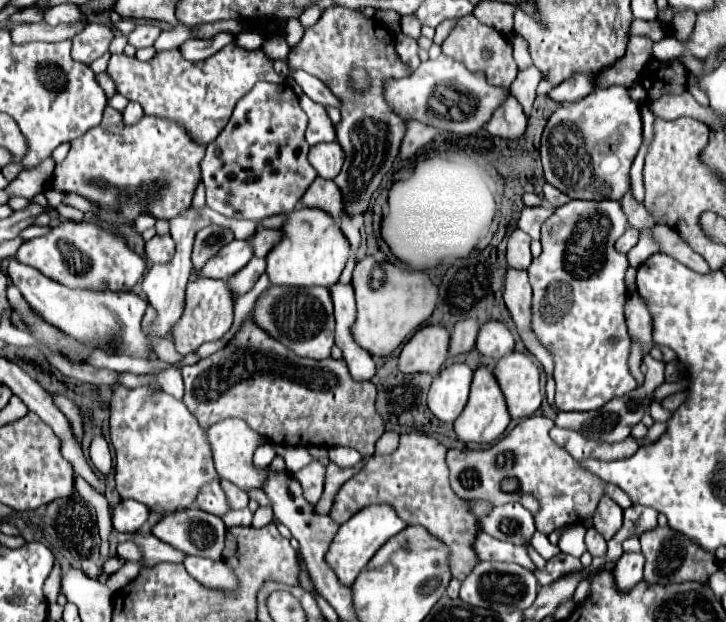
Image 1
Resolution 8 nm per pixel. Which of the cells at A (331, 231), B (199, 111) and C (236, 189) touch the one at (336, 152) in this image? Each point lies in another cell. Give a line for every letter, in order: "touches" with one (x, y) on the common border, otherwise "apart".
A: apart
B: apart
C: touches (310, 163)

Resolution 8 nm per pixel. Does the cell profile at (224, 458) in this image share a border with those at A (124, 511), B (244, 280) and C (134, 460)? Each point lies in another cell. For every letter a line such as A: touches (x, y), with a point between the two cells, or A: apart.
A: apart
B: apart
C: touches (211, 454)

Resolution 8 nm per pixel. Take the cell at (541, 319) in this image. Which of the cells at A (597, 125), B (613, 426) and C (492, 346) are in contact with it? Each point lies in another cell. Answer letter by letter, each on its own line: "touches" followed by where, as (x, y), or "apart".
A: touches (594, 200)
B: touches (598, 407)
C: apart

